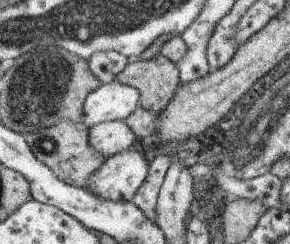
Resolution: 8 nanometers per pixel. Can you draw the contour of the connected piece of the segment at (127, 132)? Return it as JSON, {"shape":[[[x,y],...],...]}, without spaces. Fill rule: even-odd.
{"shape":[[[112,120],[89,128],[90,145],[105,158],[128,150],[136,135],[124,120]]]}

